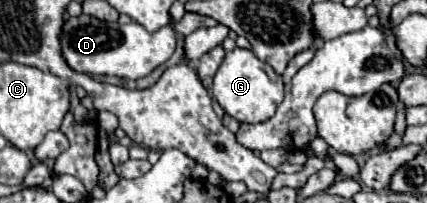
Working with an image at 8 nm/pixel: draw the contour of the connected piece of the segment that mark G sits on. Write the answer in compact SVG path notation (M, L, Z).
M240 47L226 53L218 73L214 75L212 95L218 99L222 109L240 123L262 123L274 117L278 107L274 83L266 75L264 63L250 49L240 49Z

